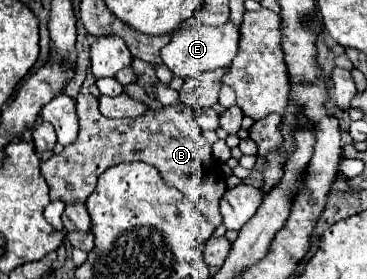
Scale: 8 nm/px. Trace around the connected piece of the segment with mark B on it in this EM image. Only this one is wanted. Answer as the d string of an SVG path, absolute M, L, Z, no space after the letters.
M82 90L76 98L80 132L74 144L66 146L60 154L42 162L42 176L50 186L50 198L62 200L64 204L86 204L88 196L96 188L98 176L110 166L122 162L148 162L156 166L166 184L182 190L196 208L214 226L222 224L218 212L218 200L226 192L226 182L218 162L212 156L212 144L202 138L202 130L196 122L196 112L186 104L166 106L162 110L148 110L138 118L106 118L98 110L98 100Z

